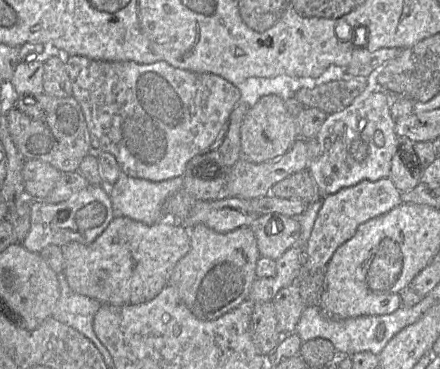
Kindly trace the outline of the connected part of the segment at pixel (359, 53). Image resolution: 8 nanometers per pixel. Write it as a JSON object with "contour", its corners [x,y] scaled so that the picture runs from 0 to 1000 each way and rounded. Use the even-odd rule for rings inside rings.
{"contour":[[[811,89],[802,98],[805,133],[798,168],[784,182],[789,209],[834,211],[845,192],[898,157],[920,130],[866,130],[850,141],[814,127]]]}

